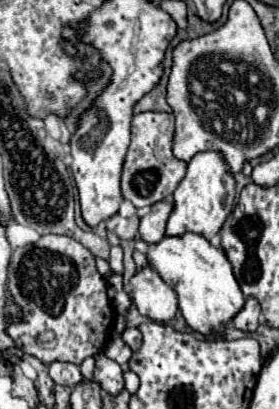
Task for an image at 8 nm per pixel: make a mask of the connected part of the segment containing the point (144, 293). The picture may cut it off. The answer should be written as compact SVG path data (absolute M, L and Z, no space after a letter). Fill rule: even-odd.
M150 265L140 267L130 279L134 289L132 301L138 307L140 315L150 317L158 323L168 323L178 311L178 295L176 291L152 271Z

